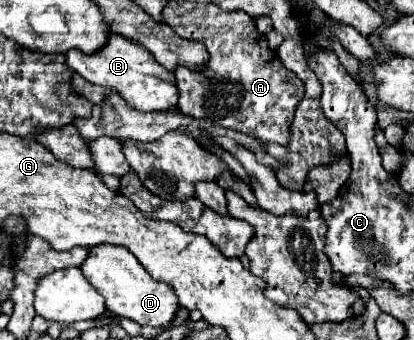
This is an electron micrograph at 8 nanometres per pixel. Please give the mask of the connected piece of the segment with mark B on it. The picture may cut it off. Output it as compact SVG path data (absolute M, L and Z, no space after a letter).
M110 33L106 45L94 51L92 55L86 55L78 49L70 49L66 53L66 65L78 75L82 75L86 81L120 93L132 109L166 111L168 107L178 103L178 89L172 73L166 71L162 65L158 65L154 57L148 51L144 51L136 41L126 39L122 35Z

